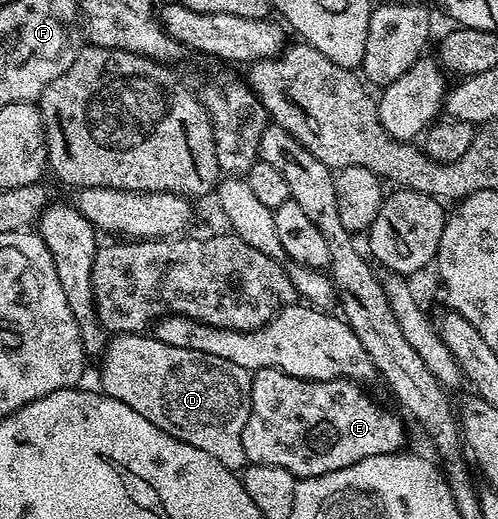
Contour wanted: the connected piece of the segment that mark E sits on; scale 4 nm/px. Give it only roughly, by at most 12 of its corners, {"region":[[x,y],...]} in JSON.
{"region":[[251,376],[248,464],[300,480],[400,454],[349,379]]}

